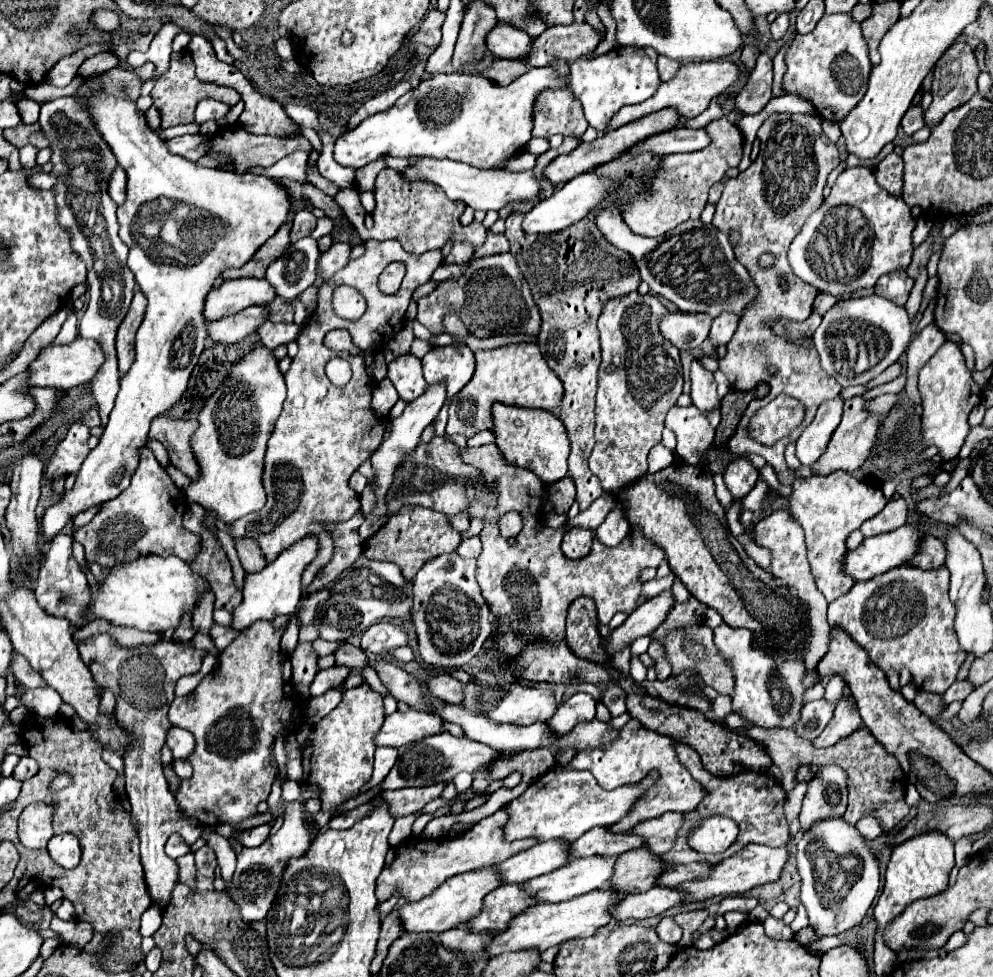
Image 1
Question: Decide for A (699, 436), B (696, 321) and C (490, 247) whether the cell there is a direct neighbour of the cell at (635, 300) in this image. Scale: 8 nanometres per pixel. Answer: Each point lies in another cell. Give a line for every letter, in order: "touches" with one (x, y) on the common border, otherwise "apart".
A: touches (666, 413)
B: touches (663, 334)
C: apart

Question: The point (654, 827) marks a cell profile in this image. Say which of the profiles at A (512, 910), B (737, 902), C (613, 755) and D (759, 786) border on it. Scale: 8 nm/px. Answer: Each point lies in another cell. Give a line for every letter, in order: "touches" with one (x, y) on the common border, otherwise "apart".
A: apart
B: apart
C: touches (657, 817)
D: touches (678, 834)

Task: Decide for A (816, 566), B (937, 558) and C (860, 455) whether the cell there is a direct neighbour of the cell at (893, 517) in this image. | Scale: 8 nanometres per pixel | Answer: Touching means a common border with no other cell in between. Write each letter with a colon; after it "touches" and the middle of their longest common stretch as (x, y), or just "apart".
A: touches (875, 514)
B: apart
C: apart

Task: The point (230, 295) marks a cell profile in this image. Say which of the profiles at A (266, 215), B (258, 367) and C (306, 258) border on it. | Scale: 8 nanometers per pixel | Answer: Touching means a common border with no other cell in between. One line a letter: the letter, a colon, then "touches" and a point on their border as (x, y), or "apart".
A: touches (203, 306)
B: apart
C: touches (271, 285)

